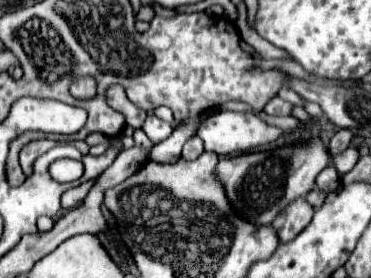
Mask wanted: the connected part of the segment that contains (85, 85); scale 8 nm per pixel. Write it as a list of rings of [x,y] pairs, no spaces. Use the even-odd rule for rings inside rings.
[[[86,76],[86,78],[80,78],[80,80],[74,80],[72,86],[70,86],[70,92],[76,96],[76,98],[90,98],[96,94],[96,82],[94,78]]]

